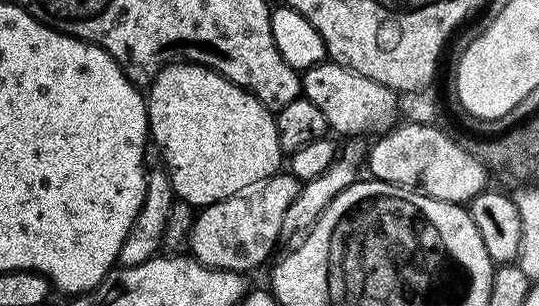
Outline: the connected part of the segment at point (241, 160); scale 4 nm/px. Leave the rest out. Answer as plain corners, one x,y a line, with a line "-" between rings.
198,62
165,66
147,87
147,105
149,137
169,172
174,195
182,202
204,208
250,190
282,169
277,119
269,107

